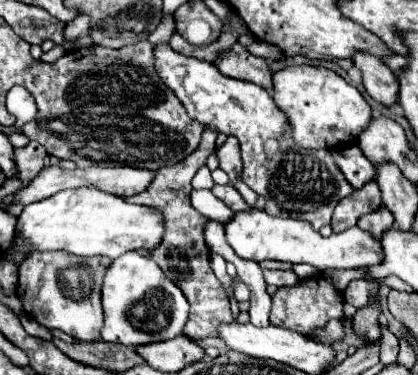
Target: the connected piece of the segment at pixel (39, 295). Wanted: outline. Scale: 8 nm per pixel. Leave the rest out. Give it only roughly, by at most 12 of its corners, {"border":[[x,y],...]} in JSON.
{"border":[[31,251],[17,297],[29,317],[97,341],[111,259]]}

